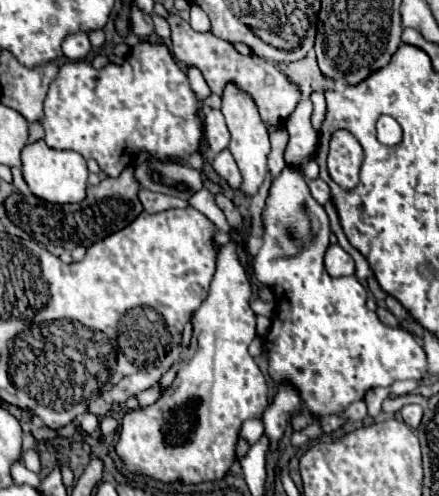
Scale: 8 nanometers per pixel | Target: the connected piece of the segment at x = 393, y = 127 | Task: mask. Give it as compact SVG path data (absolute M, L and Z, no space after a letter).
M381 116L377 120L377 140L385 146L397 146L401 142L403 130L391 116Z

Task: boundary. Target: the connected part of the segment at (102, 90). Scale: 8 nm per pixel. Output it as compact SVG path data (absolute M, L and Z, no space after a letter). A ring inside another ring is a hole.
M139 40L129 58L123 64L109 62L101 70L95 70L87 60L69 60L59 68L57 78L51 82L45 108L43 108L43 128L45 142L55 150L75 150L85 160L97 160L99 168L107 176L119 176L139 152L147 152L157 160L187 160L191 154L201 150L203 124L199 110L203 106L221 108L221 98L209 94L205 100L199 100L191 90L189 78L183 68L175 62L171 50L163 42Z

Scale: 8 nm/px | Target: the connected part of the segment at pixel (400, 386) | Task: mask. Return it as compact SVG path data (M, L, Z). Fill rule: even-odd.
M407 380L407 382L397 382L397 384L393 384L393 386L389 388L389 392L395 394L395 396L403 396L403 394L413 392L413 390L419 388L419 386L421 386L421 380Z

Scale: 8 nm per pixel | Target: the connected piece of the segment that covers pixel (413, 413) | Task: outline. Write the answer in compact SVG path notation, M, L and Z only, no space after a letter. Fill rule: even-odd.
M407 404L401 408L401 416L403 416L407 426L417 428L421 424L421 418L423 418L423 408L419 404Z

